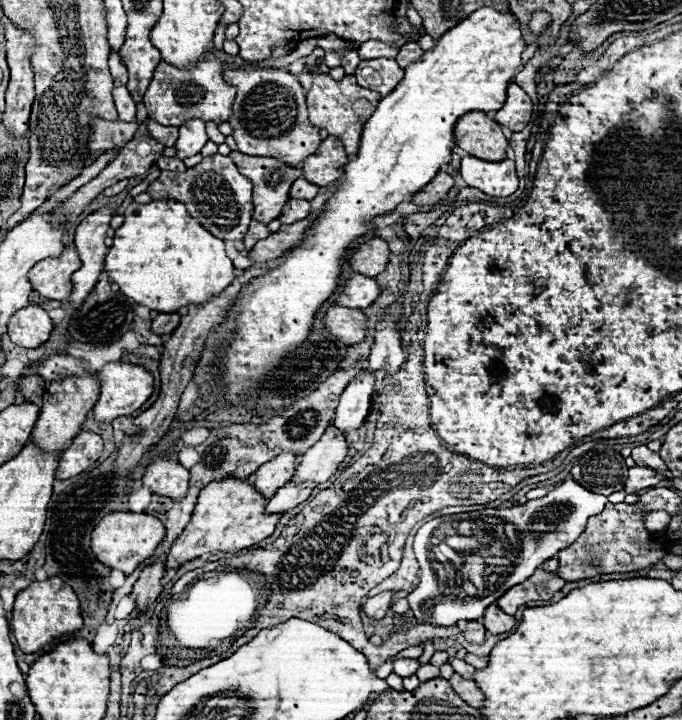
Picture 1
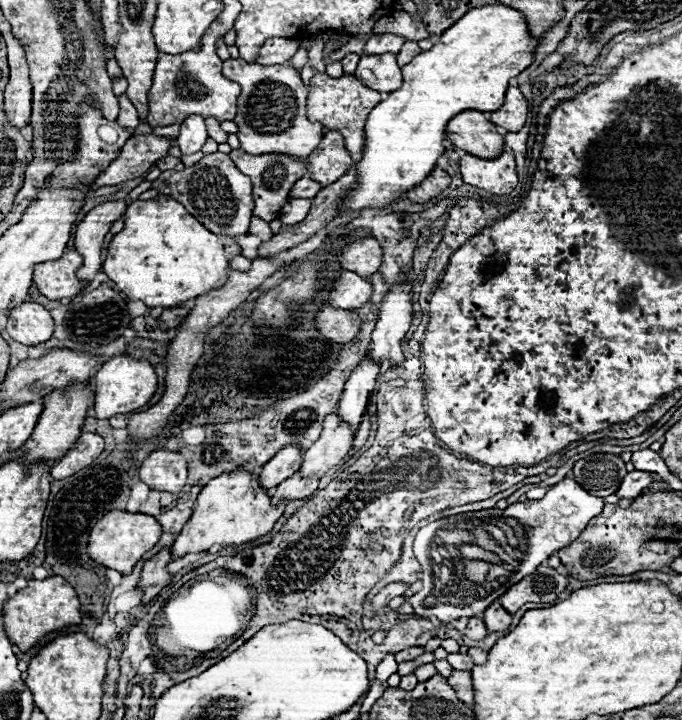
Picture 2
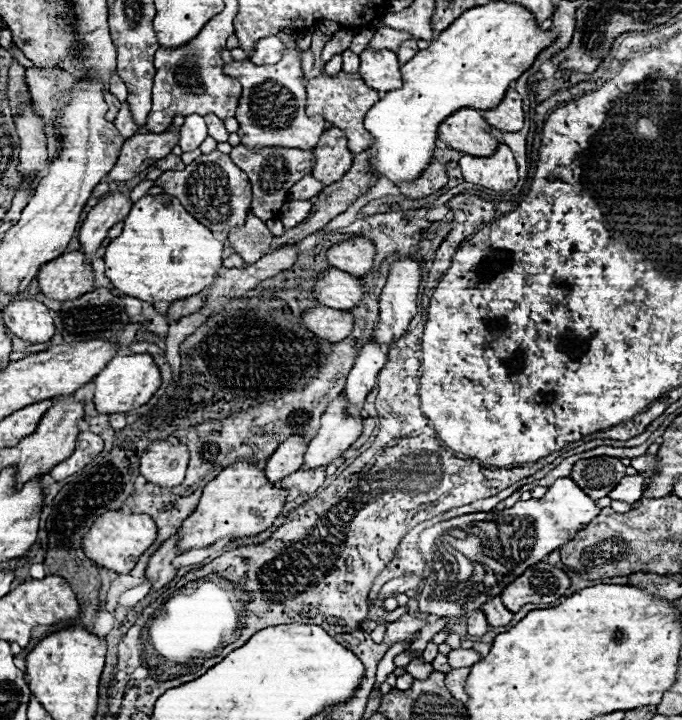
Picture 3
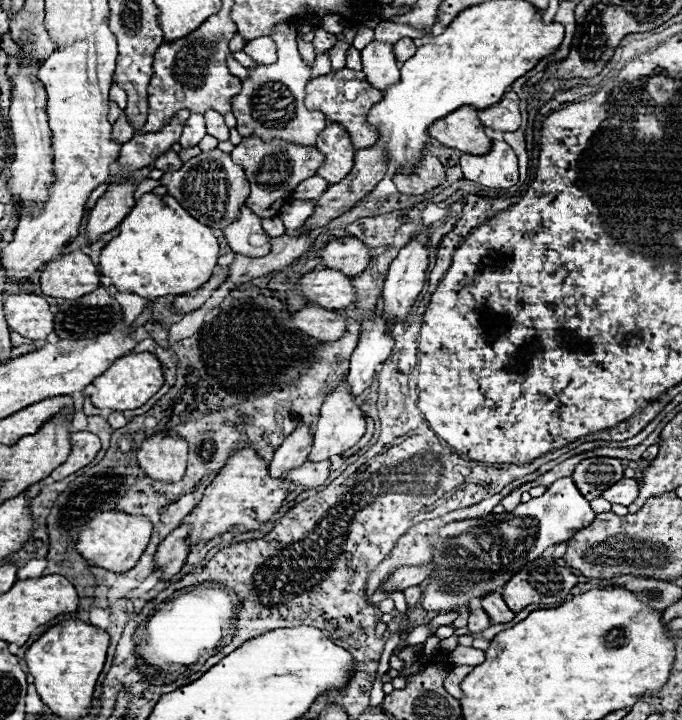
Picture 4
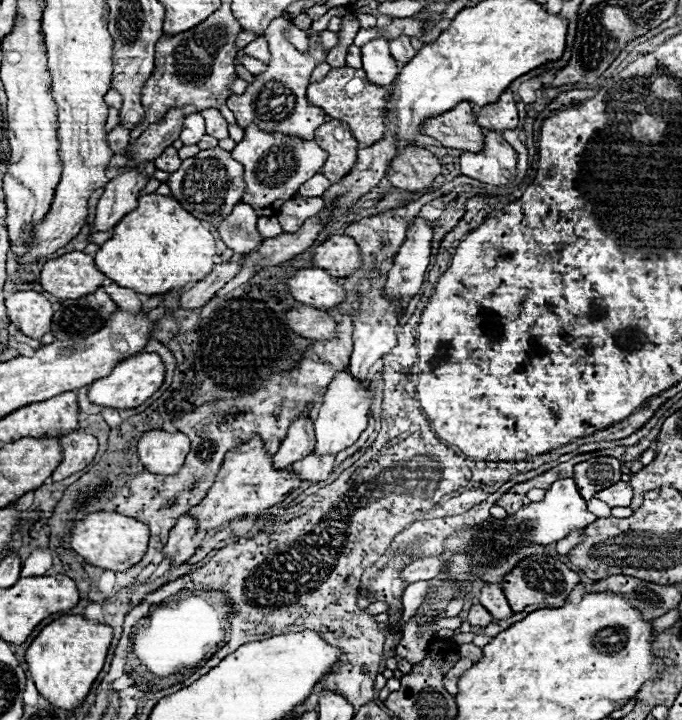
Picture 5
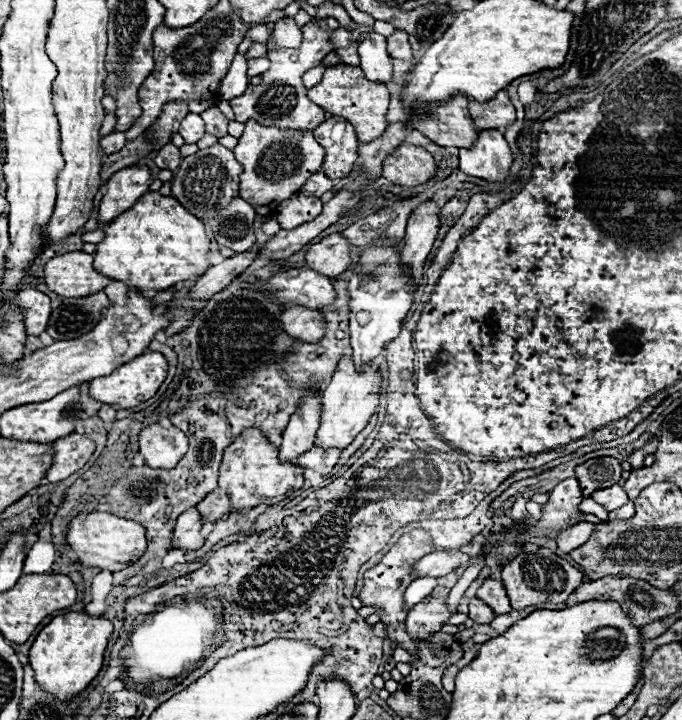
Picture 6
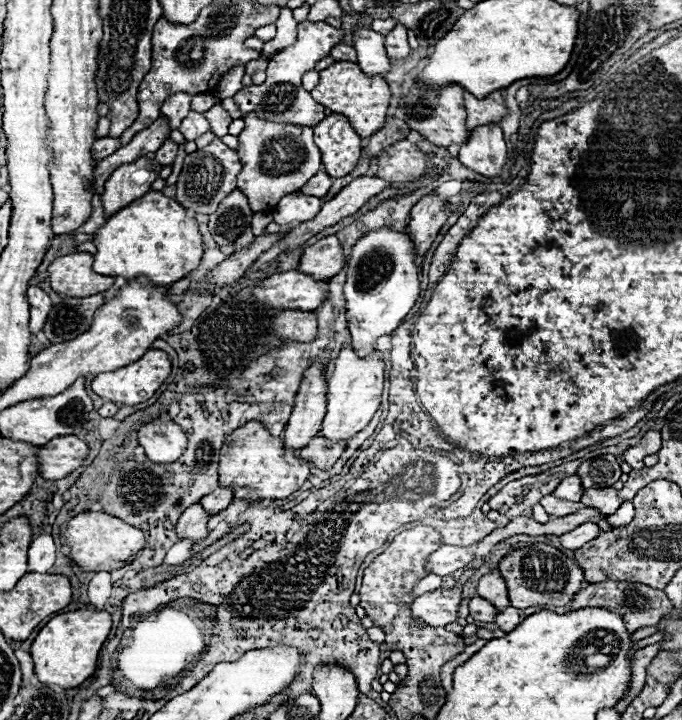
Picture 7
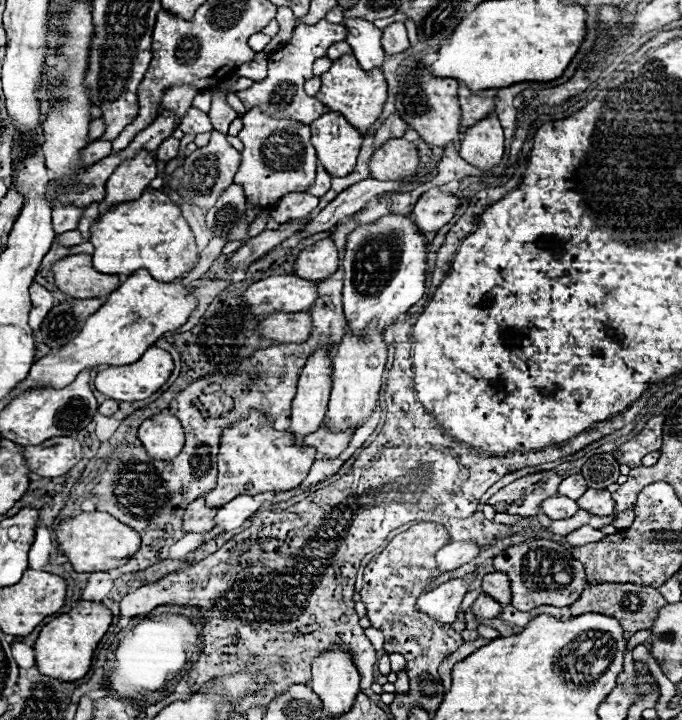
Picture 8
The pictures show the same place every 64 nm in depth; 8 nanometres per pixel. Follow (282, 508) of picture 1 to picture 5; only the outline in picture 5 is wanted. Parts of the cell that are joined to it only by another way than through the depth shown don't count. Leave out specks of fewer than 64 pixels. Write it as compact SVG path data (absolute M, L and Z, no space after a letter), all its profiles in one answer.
M310 454L304 460L292 464L292 472L300 480L306 480L310 484L318 484L318 482L322 482L322 480L326 480L330 476L332 466L334 466L334 456L332 454L328 454L328 456Z

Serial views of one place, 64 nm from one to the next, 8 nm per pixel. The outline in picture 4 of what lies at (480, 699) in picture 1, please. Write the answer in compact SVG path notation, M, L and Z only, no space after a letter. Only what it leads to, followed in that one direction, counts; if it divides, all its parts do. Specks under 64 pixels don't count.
M458 666L458 668L452 668L452 672L446 676L444 680L444 688L454 696L454 698L462 698L462 690L460 690L460 682L464 680L464 676L468 676L468 672L472 672L470 666Z

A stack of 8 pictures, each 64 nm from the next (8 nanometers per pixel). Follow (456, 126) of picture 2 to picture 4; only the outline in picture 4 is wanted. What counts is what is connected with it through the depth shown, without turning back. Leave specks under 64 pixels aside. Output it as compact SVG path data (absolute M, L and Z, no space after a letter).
M464 106L436 120L430 136L448 148L456 148L466 154L484 154L492 148L492 140L484 134L484 130L486 128L480 124L476 108Z

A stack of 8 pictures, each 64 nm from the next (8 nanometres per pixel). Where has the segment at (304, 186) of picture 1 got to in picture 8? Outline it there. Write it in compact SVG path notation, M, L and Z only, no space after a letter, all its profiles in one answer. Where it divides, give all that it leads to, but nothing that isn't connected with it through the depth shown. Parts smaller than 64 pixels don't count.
M318 166L318 172L316 172L316 178L314 178L314 184L312 184L306 192L312 194L312 196L322 196L322 194L326 194L326 192L330 190L330 180L332 180L332 176L324 170L324 166Z

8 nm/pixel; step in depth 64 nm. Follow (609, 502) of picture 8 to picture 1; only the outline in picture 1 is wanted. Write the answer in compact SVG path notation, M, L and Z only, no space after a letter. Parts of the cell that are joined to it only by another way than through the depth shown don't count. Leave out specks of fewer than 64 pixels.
M634 466L634 468L630 468L630 476L628 476L628 480L626 480L624 492L634 494L634 492L644 490L644 488L654 488L654 486L658 486L662 480L666 480L666 478L664 478L658 470L648 468L648 466Z

